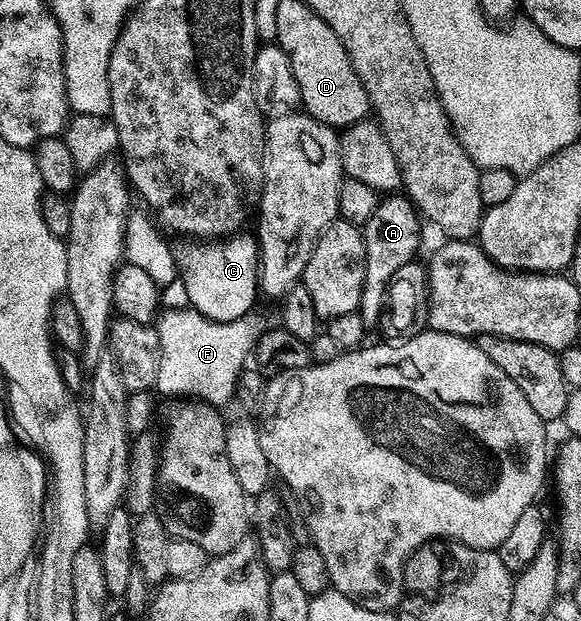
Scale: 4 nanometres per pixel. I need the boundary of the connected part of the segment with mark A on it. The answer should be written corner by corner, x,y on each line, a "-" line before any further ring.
390,193
379,202
376,213
372,213
366,226
362,228
366,246
366,280
357,312
368,329
377,328
384,318
386,290
392,277
396,277
402,266
415,262
414,250
418,247
418,219
420,220
419,212
405,194

